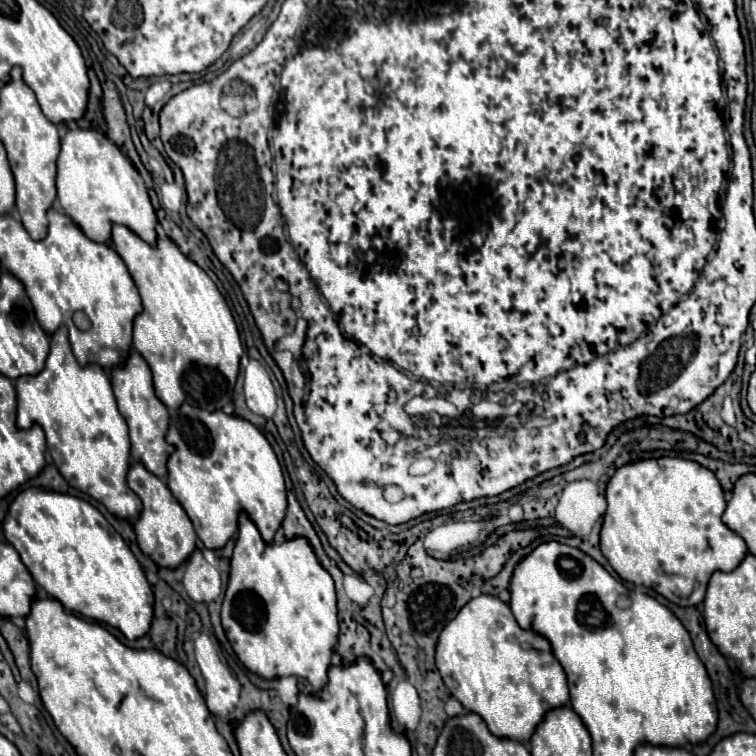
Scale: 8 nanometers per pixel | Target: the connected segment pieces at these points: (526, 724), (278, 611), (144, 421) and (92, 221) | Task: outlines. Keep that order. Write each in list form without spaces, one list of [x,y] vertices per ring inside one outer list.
[[[480,595],[468,601],[460,613],[444,627],[436,647],[436,667],[450,695],[468,707],[470,713],[480,715],[492,735],[514,739],[518,743],[528,743],[544,715],[556,707],[568,705],[570,699],[564,669],[554,659],[550,643],[534,631],[520,629],[510,607],[492,595]]]
[[[242,515],[230,567],[222,627],[236,657],[262,679],[296,675],[304,677],[314,691],[322,691],[338,643],[336,591],[308,541],[296,537],[282,545],[268,545],[256,525]]]
[[[130,351],[130,357],[122,369],[112,369],[112,389],[118,401],[118,409],[122,417],[128,423],[130,429],[130,443],[132,443],[132,459],[136,463],[142,463],[152,475],[164,479],[166,477],[166,461],[170,453],[174,451],[174,445],[166,441],[166,431],[170,423],[168,409],[154,393],[152,385],[152,373],[148,363],[138,351]]]
[[[70,129],[62,139],[58,157],[58,203],[82,233],[96,243],[110,243],[112,225],[126,225],[148,245],[156,247],[156,213],[144,181],[132,161],[104,135],[94,129]]]

